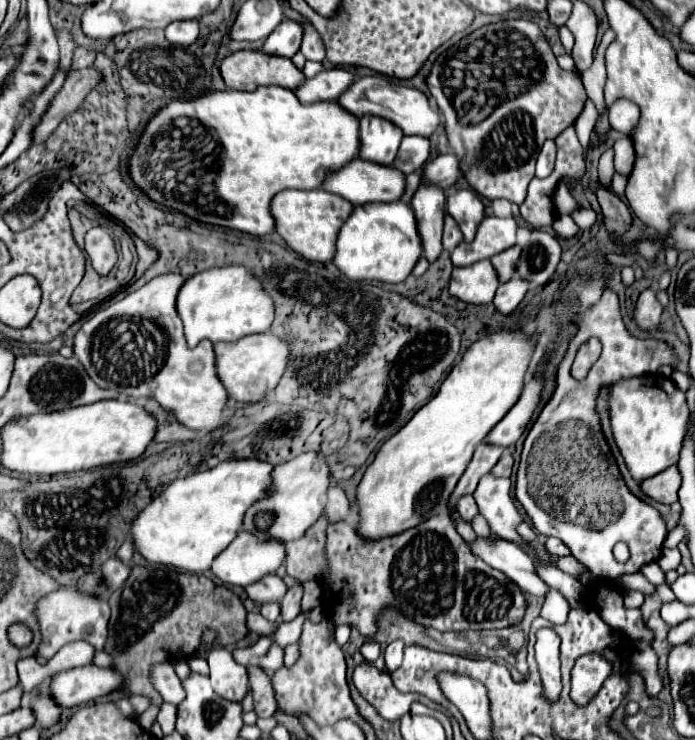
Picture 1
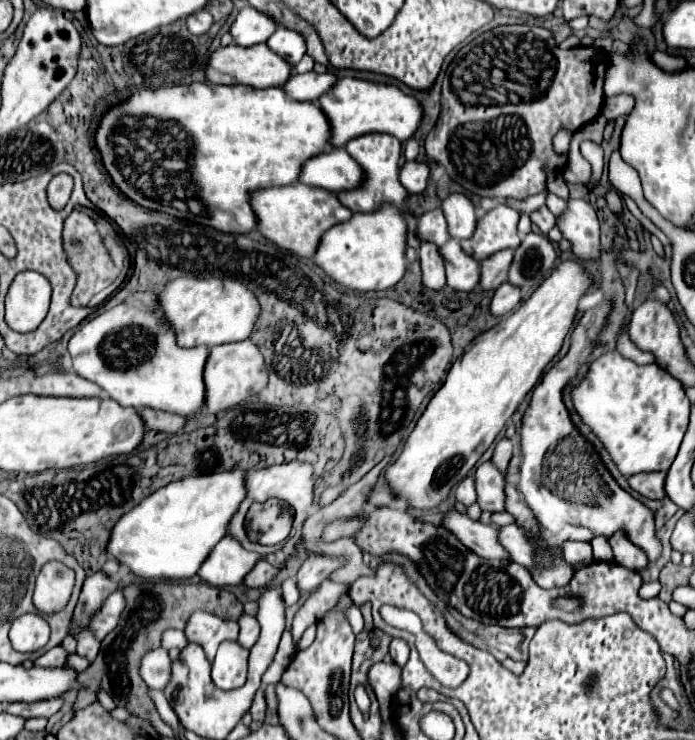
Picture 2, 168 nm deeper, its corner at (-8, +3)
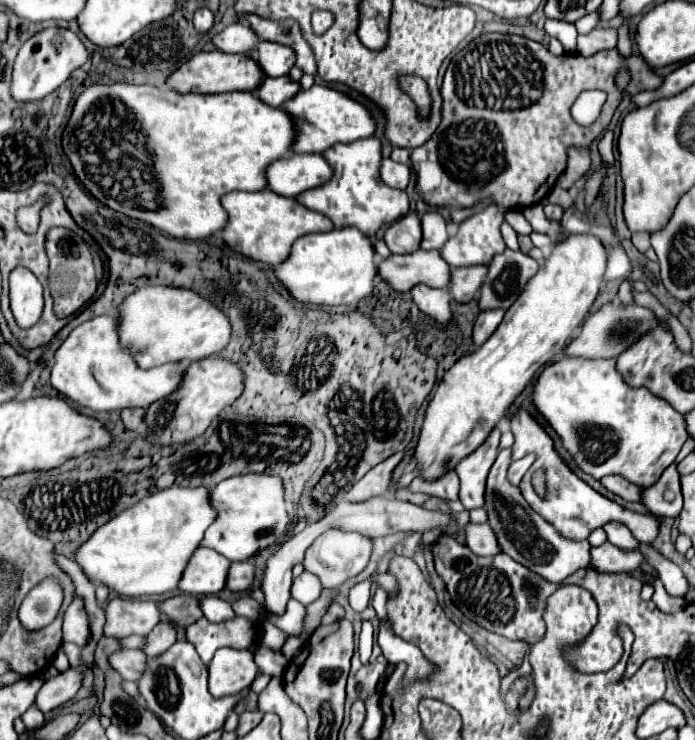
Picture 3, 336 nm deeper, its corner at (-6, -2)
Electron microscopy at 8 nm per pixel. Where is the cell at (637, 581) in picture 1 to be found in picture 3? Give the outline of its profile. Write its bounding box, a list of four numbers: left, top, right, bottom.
[603,521,639,549]

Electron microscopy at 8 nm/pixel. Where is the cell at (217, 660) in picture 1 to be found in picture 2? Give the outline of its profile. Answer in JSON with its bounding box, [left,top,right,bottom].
[211,642,249,690]

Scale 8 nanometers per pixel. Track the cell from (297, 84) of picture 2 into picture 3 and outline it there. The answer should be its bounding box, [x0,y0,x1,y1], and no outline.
[253,75,299,107]

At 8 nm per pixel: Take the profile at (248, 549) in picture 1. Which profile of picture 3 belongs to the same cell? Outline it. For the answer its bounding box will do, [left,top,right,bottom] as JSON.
[179,549,229,595]

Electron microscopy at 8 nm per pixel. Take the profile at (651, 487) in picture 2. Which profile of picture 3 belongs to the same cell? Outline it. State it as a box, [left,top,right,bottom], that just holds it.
[601,475,641,501]

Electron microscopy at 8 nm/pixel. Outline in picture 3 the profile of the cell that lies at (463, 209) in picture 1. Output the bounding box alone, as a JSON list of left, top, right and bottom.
[419,211,447,251]

